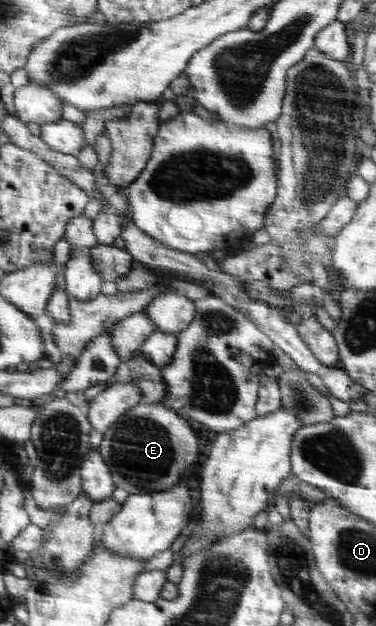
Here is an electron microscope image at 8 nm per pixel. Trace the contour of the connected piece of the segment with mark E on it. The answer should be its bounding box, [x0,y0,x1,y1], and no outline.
[100,402,199,494]

